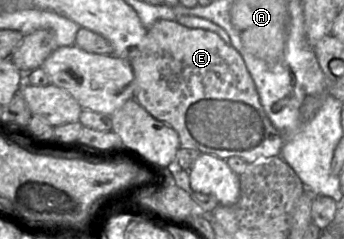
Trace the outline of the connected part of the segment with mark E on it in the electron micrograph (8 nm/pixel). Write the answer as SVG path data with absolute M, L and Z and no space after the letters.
M158 20L147 29L145 38L132 52L130 65L135 76L134 98L154 118L177 132L181 147L224 160L239 157L248 164L280 156L284 136L270 122L242 56L216 33L187 28L177 21Z

